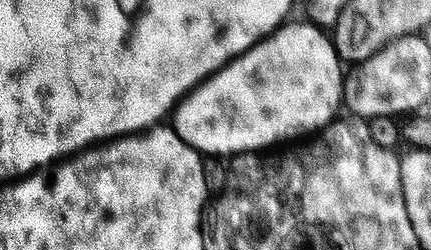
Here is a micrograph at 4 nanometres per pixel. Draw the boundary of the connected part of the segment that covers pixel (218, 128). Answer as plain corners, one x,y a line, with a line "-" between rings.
289,22
278,28
266,40
209,77
201,87
193,89
177,105
171,127
180,140
205,158
261,154
266,150
288,145
285,144
288,140
321,132
336,118
337,111
343,108
345,98
347,76
344,71
341,73
343,61
338,58
332,39
320,27
312,22
293,23

